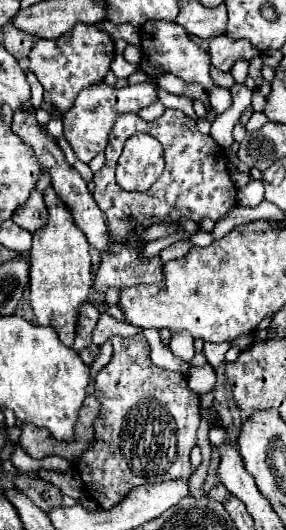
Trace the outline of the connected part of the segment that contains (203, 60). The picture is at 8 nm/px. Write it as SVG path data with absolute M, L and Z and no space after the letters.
M148 20L142 24L142 50L144 50L144 58L150 60L152 64L160 66L164 72L174 74L178 78L182 78L184 82L192 84L200 84L208 96L210 96L210 104L214 108L216 114L226 112L232 104L232 96L228 88L220 88L214 84L214 80L210 78L210 54L206 50L202 50L196 42L190 40L190 36L184 32L184 28L180 28L174 22L164 22L164 20Z

